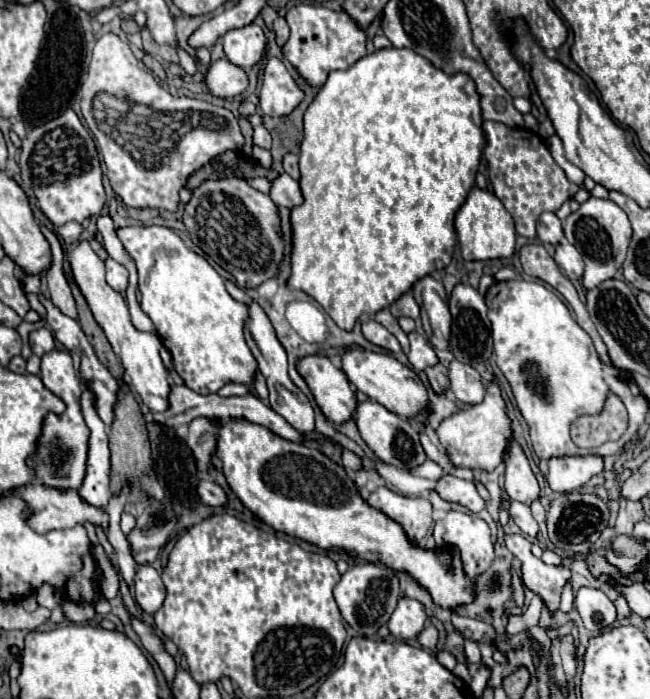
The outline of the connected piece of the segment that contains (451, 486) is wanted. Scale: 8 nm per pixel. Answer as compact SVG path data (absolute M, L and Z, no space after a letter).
M443 474L443 478L437 482L435 490L439 492L439 496L441 496L443 500L457 502L457 504L469 508L469 510L475 512L475 514L485 508L485 502L483 502L483 498L477 494L473 482L467 482L467 480L461 480L461 478Z

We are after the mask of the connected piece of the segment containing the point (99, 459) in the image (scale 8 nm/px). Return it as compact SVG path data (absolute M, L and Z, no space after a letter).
M83 382L81 412L91 434L87 452L87 474L79 488L79 494L85 502L93 506L105 506L113 496L109 490L109 438L103 420L97 416L97 406L89 382Z

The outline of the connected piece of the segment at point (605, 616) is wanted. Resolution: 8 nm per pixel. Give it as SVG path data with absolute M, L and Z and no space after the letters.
M581 586L575 594L573 602L575 610L583 618L583 624L591 632L599 632L607 628L609 624L615 622L615 606L613 602L605 596L605 592L589 586Z

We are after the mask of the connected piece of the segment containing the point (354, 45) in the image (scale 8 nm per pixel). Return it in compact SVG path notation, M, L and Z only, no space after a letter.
M297 4L285 18L291 28L291 36L283 46L283 56L313 86L323 84L329 72L345 70L367 54L367 32L347 12L333 12L321 4Z

